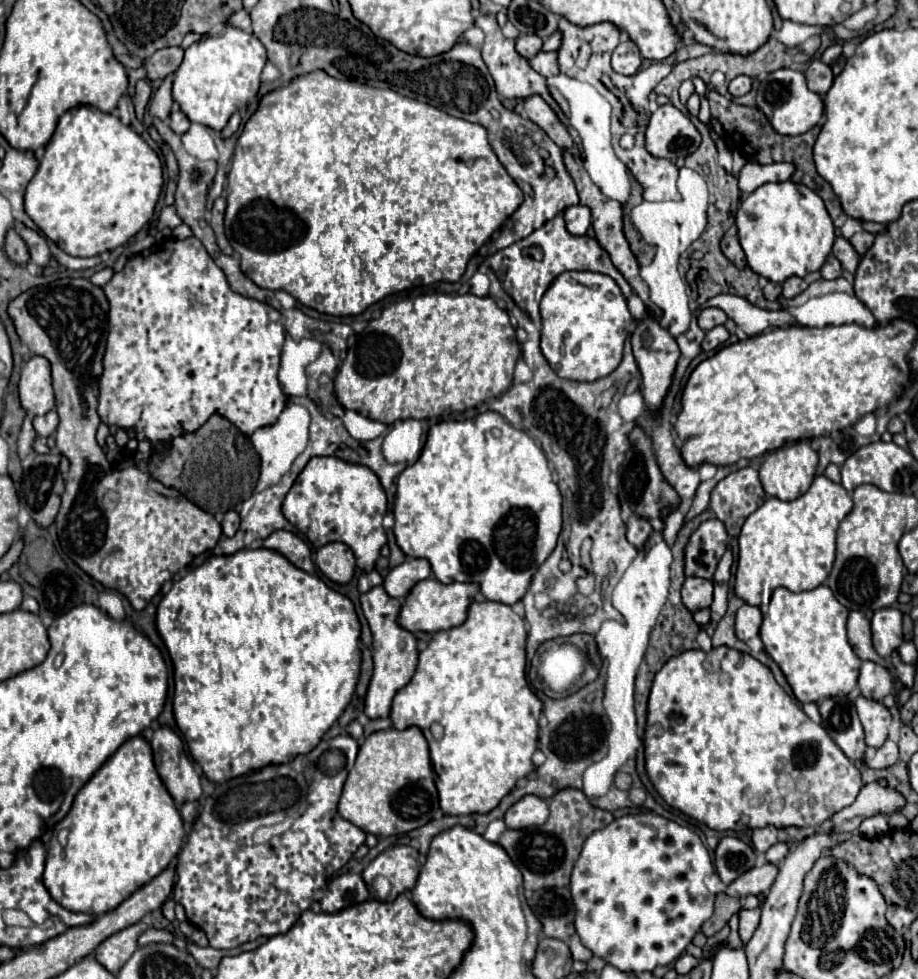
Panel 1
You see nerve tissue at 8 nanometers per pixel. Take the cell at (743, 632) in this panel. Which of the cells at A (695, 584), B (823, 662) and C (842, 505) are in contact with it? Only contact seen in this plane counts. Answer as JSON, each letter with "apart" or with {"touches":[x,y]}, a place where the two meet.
{"A":"apart","B":{"touches":[761,622]},"C":{"touches":[754,605]}}

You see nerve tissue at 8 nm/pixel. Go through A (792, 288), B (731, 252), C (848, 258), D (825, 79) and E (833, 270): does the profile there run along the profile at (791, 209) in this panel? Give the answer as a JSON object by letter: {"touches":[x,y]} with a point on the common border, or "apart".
{"A":{"touches":[791,276]},"B":{"touches":[742,250]},"C":{"touches":[833,244]},"D":"apart","E":{"touches":[824,261]}}

